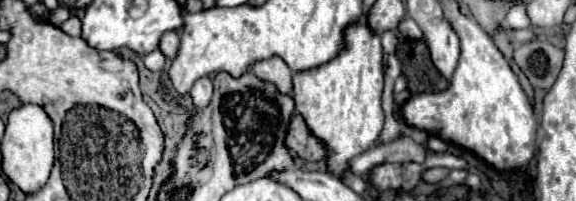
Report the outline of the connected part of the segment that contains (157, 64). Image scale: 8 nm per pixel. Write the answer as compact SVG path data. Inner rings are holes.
M155 49L155 51L151 51L151 53L145 55L143 63L145 63L145 67L151 69L151 71L161 71L161 69L165 67L165 55L161 53L161 49Z

